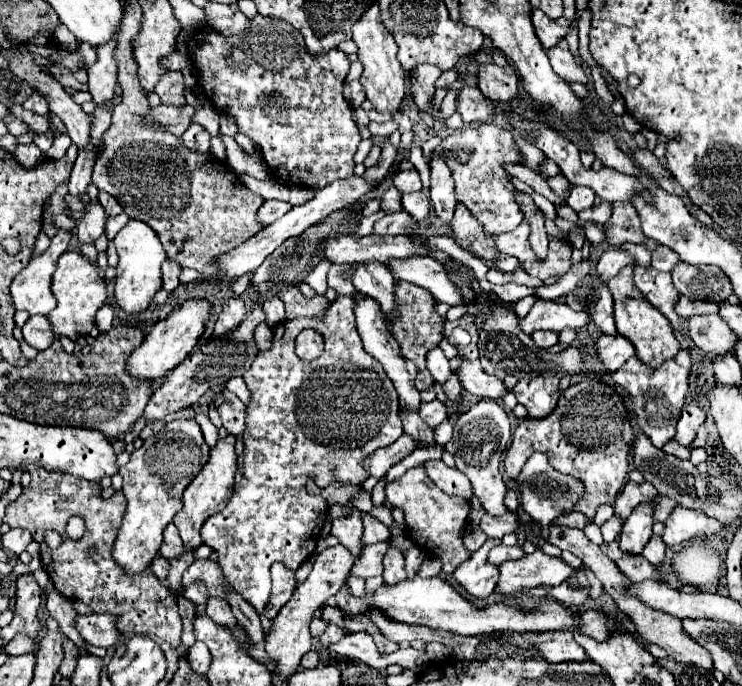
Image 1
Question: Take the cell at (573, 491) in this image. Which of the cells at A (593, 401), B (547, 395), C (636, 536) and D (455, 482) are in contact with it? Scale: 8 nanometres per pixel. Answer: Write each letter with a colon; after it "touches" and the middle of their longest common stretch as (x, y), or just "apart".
A: touches (555, 470)
B: apart
C: apart
D: apart

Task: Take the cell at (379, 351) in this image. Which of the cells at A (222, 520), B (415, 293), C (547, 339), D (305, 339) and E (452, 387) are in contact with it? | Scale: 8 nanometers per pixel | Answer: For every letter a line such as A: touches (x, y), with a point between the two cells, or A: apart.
A: touches (374, 356)
B: touches (409, 360)
C: apart
D: apart
E: apart

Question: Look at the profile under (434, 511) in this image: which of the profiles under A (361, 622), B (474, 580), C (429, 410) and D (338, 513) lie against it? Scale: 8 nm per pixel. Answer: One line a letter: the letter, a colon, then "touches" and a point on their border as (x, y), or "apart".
A: apart
B: touches (461, 563)
C: apart
D: apart

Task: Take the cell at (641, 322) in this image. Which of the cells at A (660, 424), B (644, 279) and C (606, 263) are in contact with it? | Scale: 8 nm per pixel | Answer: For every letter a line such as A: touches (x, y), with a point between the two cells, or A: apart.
A: touches (649, 365)
B: touches (650, 302)
C: touches (619, 271)

